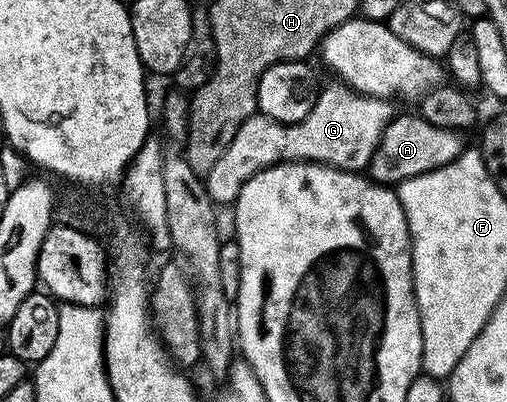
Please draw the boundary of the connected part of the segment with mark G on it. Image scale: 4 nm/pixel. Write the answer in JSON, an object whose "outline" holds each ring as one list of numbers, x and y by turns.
{"outline":[[342,81,331,82,335,83,329,84,328,87,326,84,320,90,309,117,305,117,301,121,282,123,256,113,243,122,241,129,237,129,237,133,233,133,233,141,229,141,225,153,221,153,221,158,213,164,213,169,209,169,209,173,205,176,207,196,212,203,216,205,234,204,241,189,253,176,265,169,277,166,278,163,323,163,327,167,336,167,338,171,356,173,366,172,370,168,373,153,379,148,381,133,393,117,392,104,386,99,378,99,372,95,360,95]]}

